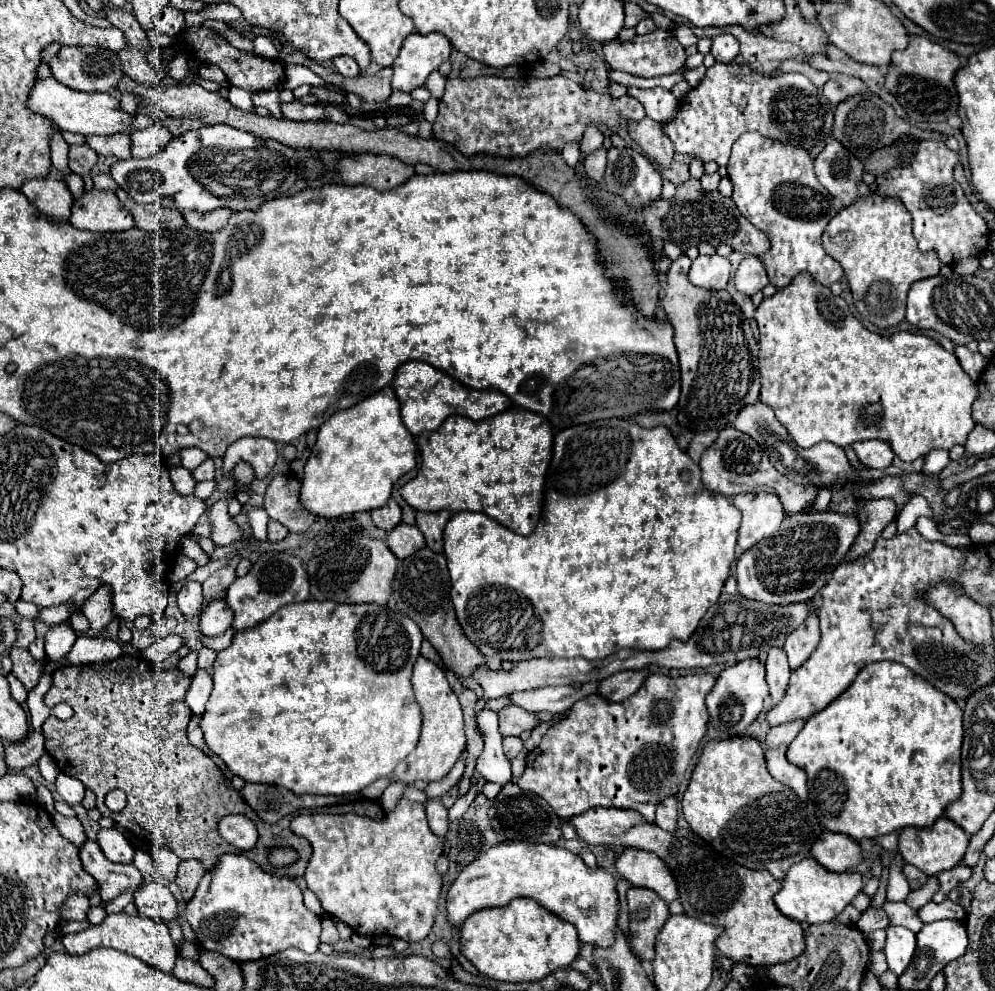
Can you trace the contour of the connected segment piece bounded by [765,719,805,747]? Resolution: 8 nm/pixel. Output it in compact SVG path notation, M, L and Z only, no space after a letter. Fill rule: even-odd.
M797 719L793 723L785 723L785 725L779 725L779 727L771 727L769 733L767 733L767 739L765 739L765 745L767 747L777 747L777 745L789 745L797 733L803 729L805 721L803 719Z

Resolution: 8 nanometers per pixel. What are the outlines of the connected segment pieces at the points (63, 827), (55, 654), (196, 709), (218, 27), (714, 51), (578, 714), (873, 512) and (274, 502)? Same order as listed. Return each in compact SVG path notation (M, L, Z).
M53 813L51 821L59 829L59 833L63 837L67 837L69 841L73 841L77 847L81 847L81 843L87 839L85 831L83 831L83 825L77 817L63 817L61 813Z
M53 627L45 637L47 657L53 661L61 661L69 653L73 643L75 643L75 633L71 631L71 627Z
M197 669L197 673L193 675L193 683L185 697L185 703L191 707L195 715L201 715L205 711L209 693L211 693L211 673L209 669Z
M205 21L201 23L203 27L209 27L209 29L215 29L217 33L221 33L223 39L227 39L233 47L237 49L243 49L243 51L253 51L253 43L251 39L243 39L233 27L229 27L227 23L219 23L219 21Z
M719 33L717 37L713 37L713 45L711 45L711 55L719 61L719 63L731 63L739 53L739 43L731 33Z
M655 673L647 677L645 685L635 695L621 703L605 701L599 695L589 695L577 701L567 711L567 717L545 733L539 747L529 751L519 787L545 797L545 801L549 801L553 811L565 823L591 807L635 809L647 821L653 821L657 805L665 797L679 791L685 771L707 733L709 713L705 707L705 697L713 689L715 681L717 677L713 673L685 675L677 679Z
M887 497L873 499L871 503L867 503L867 507L857 513L859 515L859 523L861 523L861 533L859 533L857 541L853 543L853 547L851 547L851 551L847 553L845 559L857 557L857 555L863 555L863 553L871 551L873 541L881 535L883 527L889 521L893 521L895 511L897 511L895 501L887 499Z
M277 475L271 479L263 509L269 519L279 521L289 529L289 533L305 533L311 523L317 519L309 511L305 511L299 503L299 479L293 475Z

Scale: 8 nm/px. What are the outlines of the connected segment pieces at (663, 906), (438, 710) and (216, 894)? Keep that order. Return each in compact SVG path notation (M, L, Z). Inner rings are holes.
M631 887L627 891L629 907L629 947L641 961L651 963L655 957L655 935L669 917L667 903L655 891Z
M419 657L415 667L413 667L413 677L411 677L413 693L415 699L421 707L423 715L423 729L421 729L421 739L415 747L415 751L401 761L393 775L397 781L403 781L407 785L413 785L417 781L433 783L441 781L443 777L449 775L453 765L459 761L461 753L465 751L465 733L463 733L463 713L457 701L457 695L451 691L443 669L439 669L435 663L427 661L425 657Z
M239 853L221 857L221 861L211 873L209 885L197 887L195 897L187 903L185 915L199 943L207 951L217 951L233 961L253 961L269 957L289 947L301 949L305 953L315 953L319 947L319 933L321 933L319 917L303 905L303 893L299 891L295 881L289 877L273 877L271 873L265 873L257 863Z

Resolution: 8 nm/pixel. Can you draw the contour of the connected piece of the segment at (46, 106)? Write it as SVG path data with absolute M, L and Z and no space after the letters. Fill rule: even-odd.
M39 79L29 93L27 107L35 113L49 117L59 129L71 131L71 133L81 133L85 137L89 137L89 135L117 135L117 133L131 133L133 131L131 125L133 125L135 115L125 113L121 109L117 95L81 93L81 91L61 85L55 79Z

